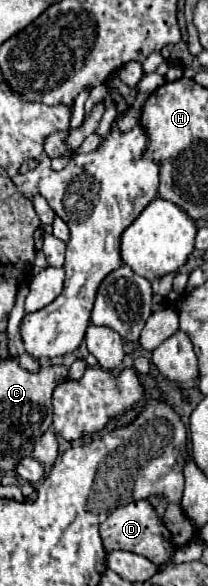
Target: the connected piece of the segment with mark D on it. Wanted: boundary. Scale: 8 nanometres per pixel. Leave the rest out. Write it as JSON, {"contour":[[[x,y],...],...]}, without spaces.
{"contour":[[[137,500],[131,502],[127,506],[117,508],[99,528],[101,532],[101,540],[103,540],[103,548],[107,552],[113,550],[129,550],[135,554],[141,554],[145,558],[149,558],[155,564],[161,564],[165,560],[171,558],[173,554],[173,544],[169,542],[169,532],[163,526],[163,522],[157,518],[153,506],[147,500]]]}

